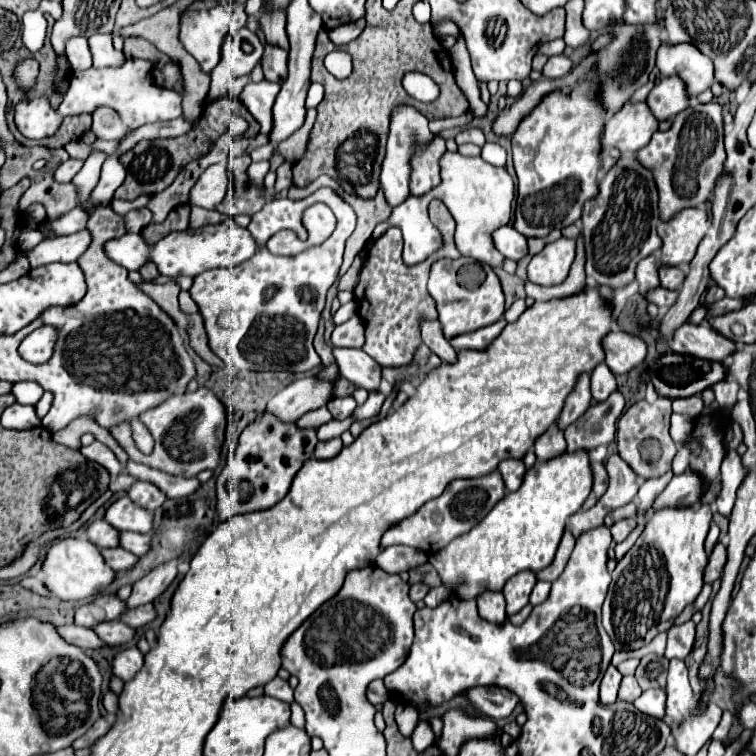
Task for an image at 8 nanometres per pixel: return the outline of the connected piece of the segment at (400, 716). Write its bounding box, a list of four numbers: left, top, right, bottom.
[396,702,420,738]

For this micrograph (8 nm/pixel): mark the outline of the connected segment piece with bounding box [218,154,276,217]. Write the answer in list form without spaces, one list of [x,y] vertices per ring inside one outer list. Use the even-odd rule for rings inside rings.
[[[236,156],[228,162],[228,168],[232,172],[233,187],[229,188],[226,200],[220,203],[218,210],[229,217],[241,214],[254,216],[258,210],[262,210],[264,204],[276,200],[276,194],[266,188],[256,188],[248,184],[248,170],[250,156]]]

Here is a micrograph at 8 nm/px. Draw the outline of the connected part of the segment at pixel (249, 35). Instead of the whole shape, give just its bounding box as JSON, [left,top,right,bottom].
[212,28,262,80]

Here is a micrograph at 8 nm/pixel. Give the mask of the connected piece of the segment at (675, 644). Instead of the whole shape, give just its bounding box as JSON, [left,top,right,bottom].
[666,620,696,660]

